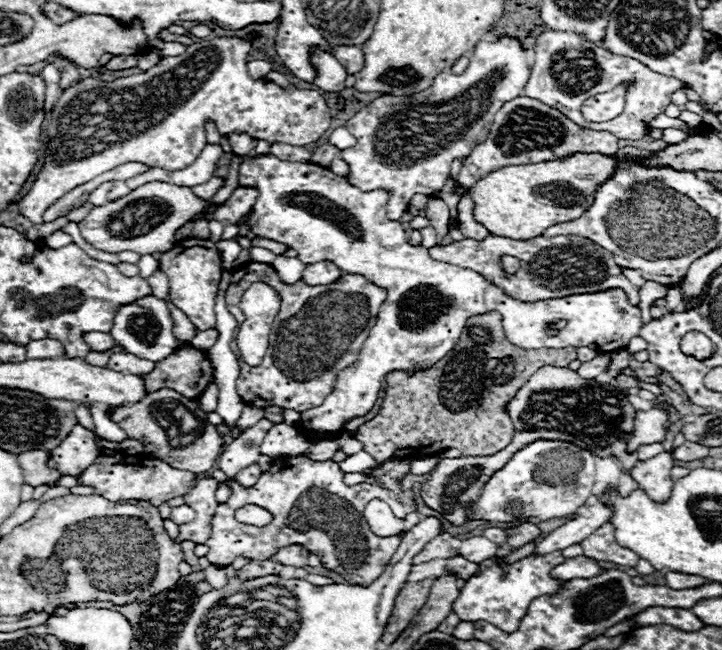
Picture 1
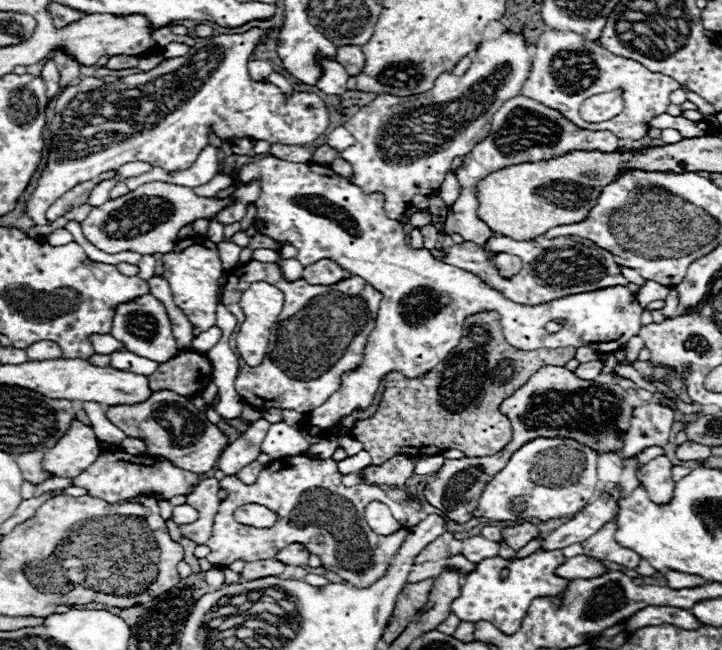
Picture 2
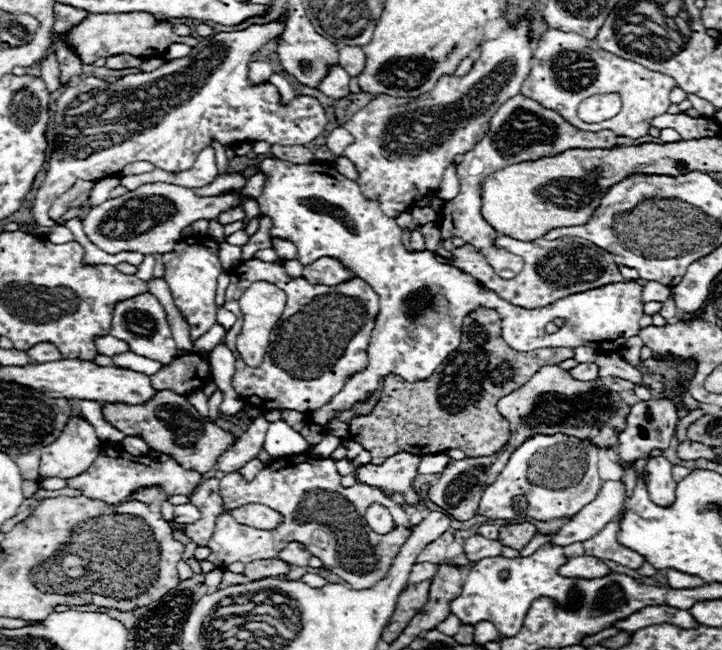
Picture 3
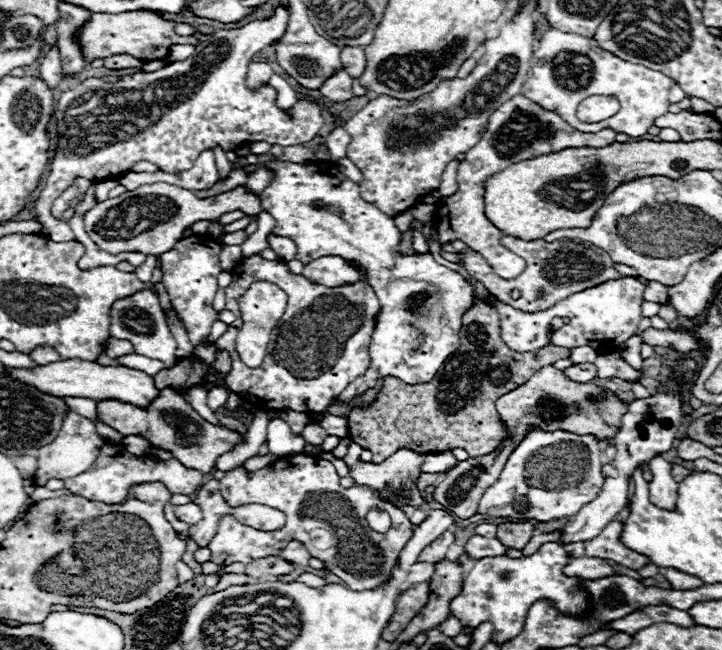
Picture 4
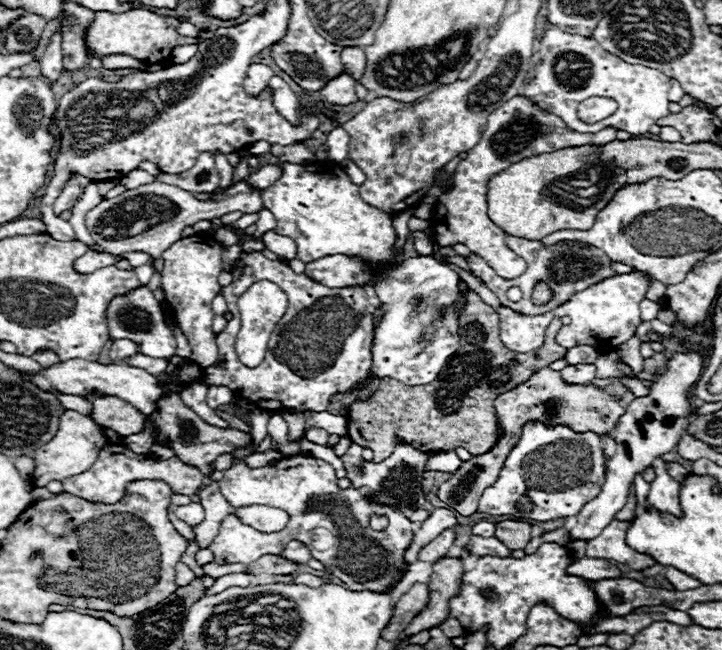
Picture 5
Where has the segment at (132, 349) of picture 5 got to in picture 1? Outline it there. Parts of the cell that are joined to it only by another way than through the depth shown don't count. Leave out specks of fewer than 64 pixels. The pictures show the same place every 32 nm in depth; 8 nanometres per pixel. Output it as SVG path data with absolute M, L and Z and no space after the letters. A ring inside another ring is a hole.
M88 332L88 334L84 334L84 342L92 350L98 350L98 352L104 352L116 344L108 332Z

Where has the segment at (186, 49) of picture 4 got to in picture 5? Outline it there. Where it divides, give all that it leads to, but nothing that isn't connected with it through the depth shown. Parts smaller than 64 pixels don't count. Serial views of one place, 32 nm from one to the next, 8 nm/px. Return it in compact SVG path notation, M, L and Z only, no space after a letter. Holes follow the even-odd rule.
M196 44L176 46L172 50L172 62L184 62L184 60L190 60L194 54L198 51Z

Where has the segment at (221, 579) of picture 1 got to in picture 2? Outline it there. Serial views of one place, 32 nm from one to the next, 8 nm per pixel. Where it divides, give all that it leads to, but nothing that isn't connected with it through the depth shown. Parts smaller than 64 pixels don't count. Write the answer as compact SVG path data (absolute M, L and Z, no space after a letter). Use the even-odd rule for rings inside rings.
M212 566L210 570L206 570L206 580L214 590L218 590L220 586L224 586L224 570L218 566Z

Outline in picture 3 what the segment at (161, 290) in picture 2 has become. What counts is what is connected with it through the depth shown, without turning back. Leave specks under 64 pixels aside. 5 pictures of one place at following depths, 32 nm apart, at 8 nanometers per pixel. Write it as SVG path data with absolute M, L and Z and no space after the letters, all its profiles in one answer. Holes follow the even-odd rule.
M152 278L150 282L148 282L148 290L160 300L160 304L164 304L164 308L170 308L170 306L174 306L174 302L172 302L172 296L170 296L170 288L168 288L168 284L164 282L164 278Z

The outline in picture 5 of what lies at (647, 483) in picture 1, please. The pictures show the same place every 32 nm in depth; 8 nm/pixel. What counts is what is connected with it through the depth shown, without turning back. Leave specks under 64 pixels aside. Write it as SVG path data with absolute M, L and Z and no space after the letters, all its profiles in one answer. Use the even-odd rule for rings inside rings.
M656 458L652 462L656 478L650 482L650 494L648 502L654 508L660 508L662 512L676 512L676 516L682 516L680 506L678 506L678 494L680 494L680 484L668 474L666 462L662 458Z

